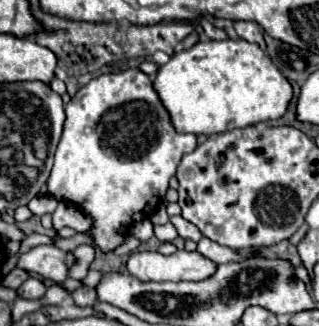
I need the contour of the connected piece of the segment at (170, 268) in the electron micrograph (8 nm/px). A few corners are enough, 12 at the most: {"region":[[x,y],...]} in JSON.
{"region":[[136,252],[128,272],[142,282],[200,282],[216,272],[210,258]]}

